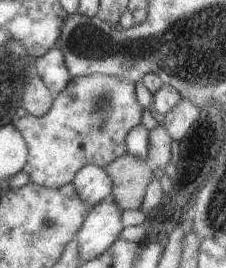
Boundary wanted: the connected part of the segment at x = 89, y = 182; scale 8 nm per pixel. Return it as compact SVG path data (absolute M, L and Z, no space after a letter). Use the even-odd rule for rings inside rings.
M94 164L83 165L75 173L71 183L75 186L80 199L90 207L110 197L112 180L107 174L107 170L100 166Z

